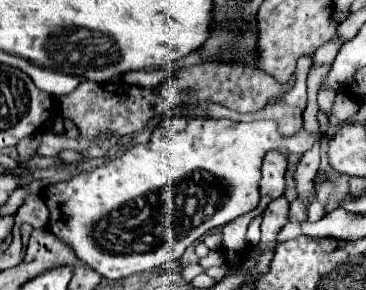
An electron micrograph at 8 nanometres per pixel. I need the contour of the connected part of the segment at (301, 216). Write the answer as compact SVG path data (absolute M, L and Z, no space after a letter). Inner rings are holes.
M295 199L295 201L291 201L289 219L305 221L305 217L307 217L307 201L305 201L305 199Z

